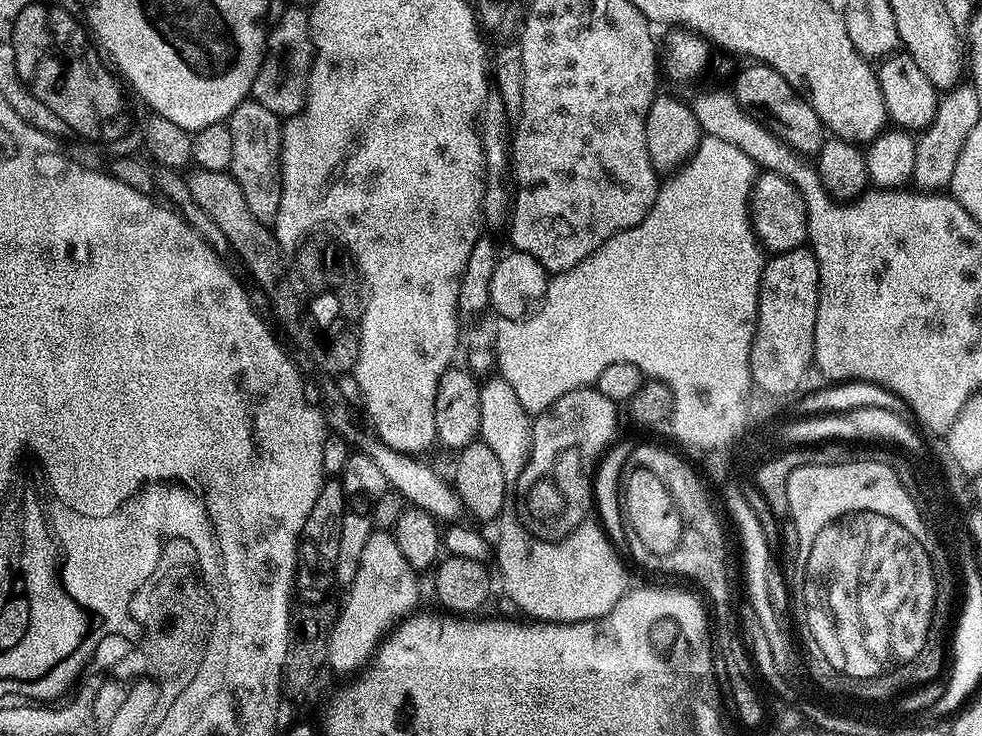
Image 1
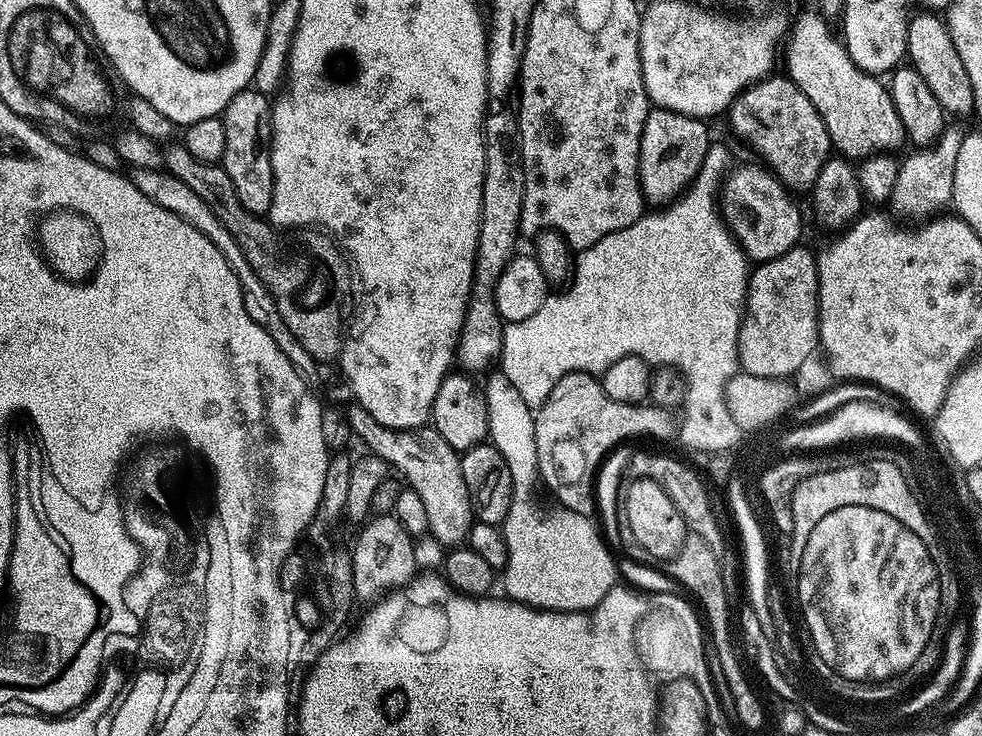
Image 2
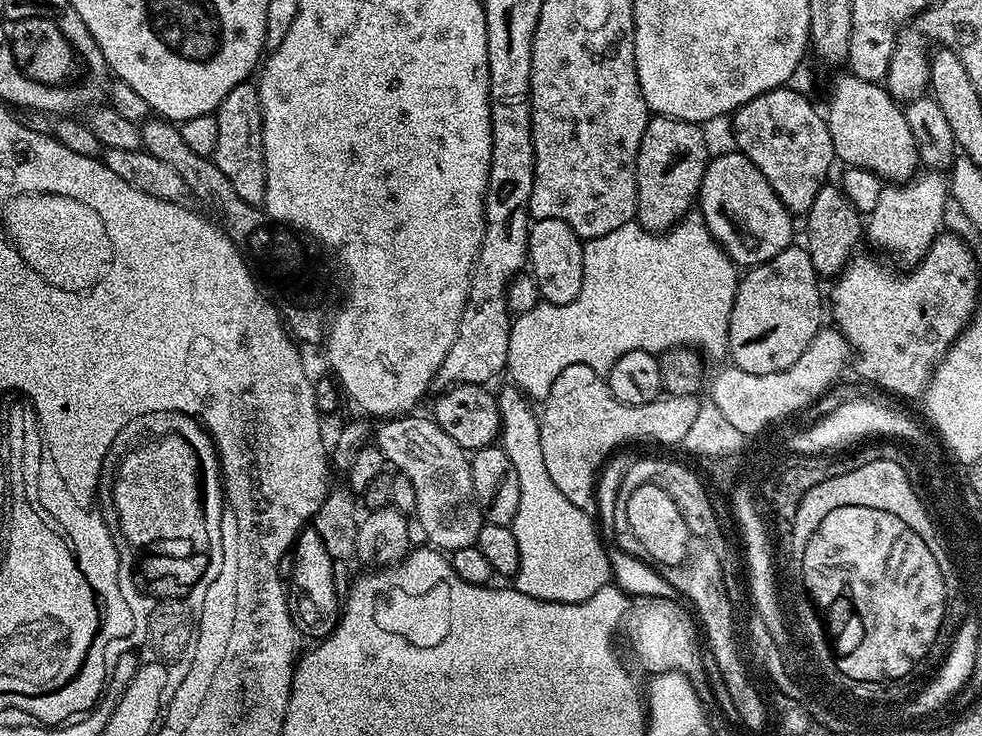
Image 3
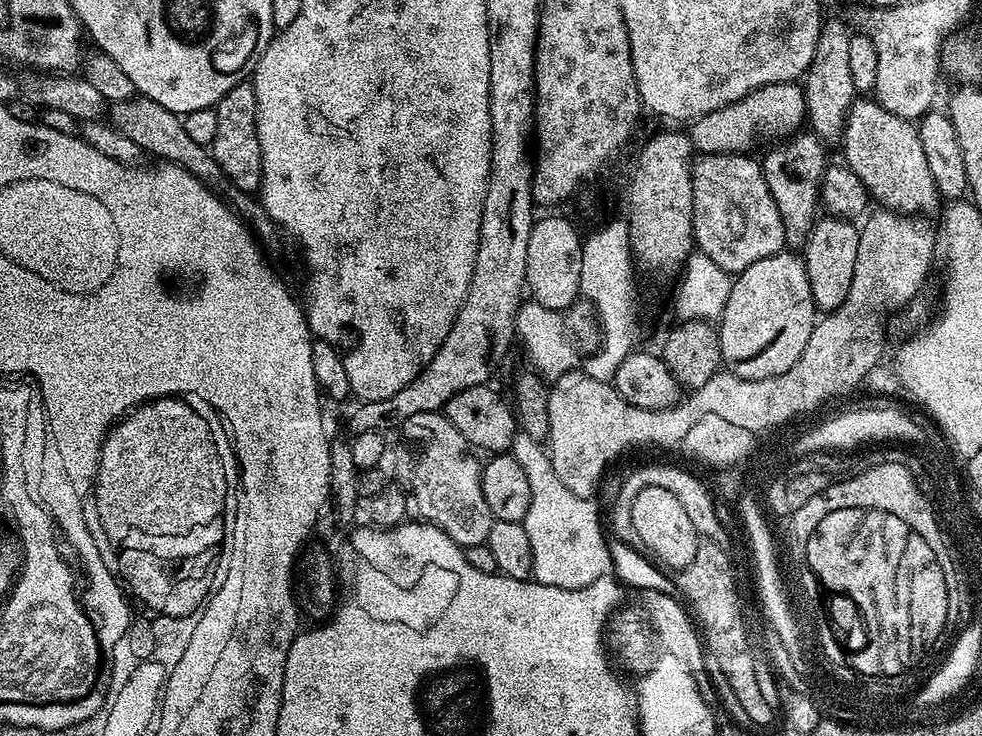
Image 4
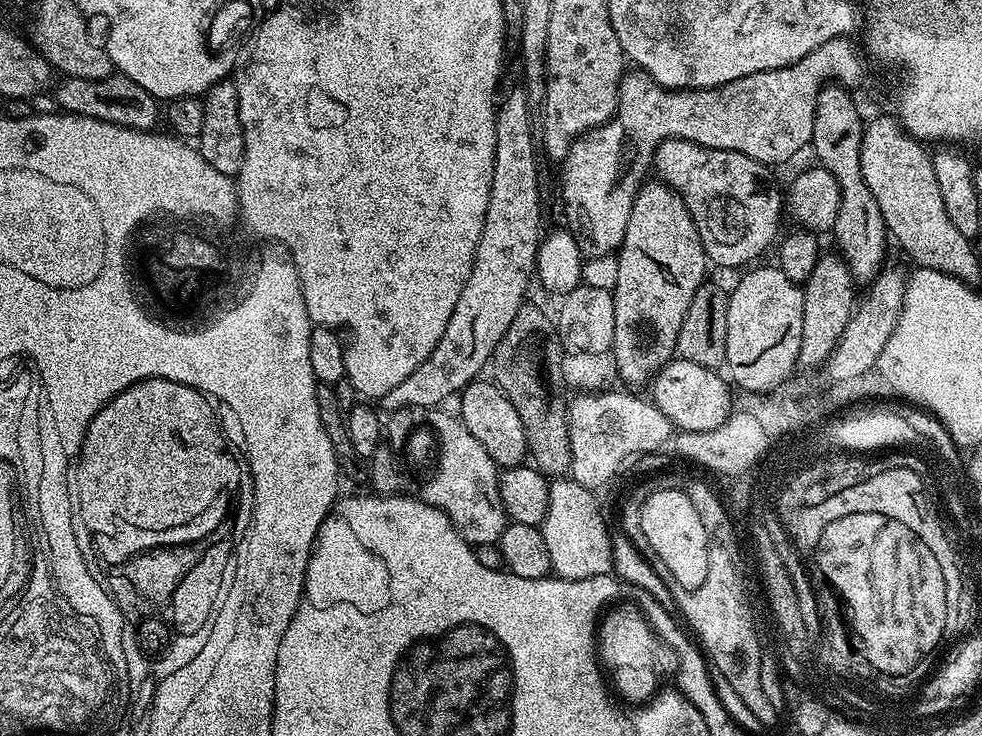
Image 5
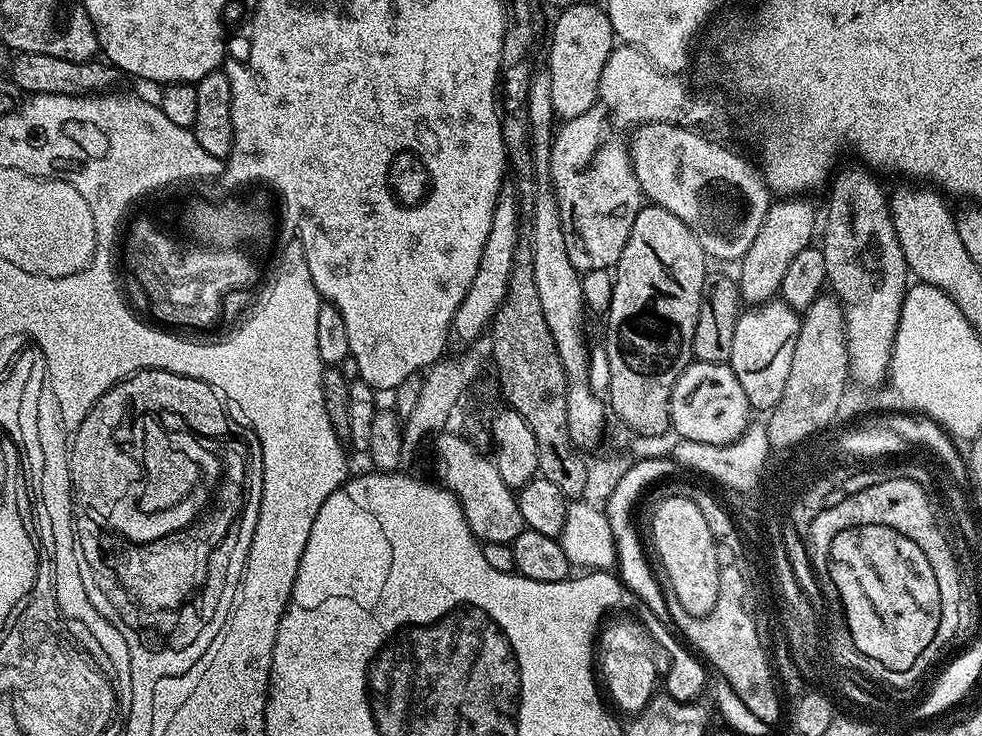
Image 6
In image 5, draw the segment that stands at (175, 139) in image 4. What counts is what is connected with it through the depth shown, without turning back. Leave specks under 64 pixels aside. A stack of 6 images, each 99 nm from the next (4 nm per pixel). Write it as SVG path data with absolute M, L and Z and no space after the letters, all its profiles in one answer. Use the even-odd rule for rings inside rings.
M113 74L105 80L87 80L70 76L61 81L60 89L55 90L54 97L57 105L65 113L89 116L95 120L121 124L137 130L152 130L157 127L156 123L159 120L161 123L162 108L156 97L142 90L142 86L138 86L138 82L134 82L128 76Z

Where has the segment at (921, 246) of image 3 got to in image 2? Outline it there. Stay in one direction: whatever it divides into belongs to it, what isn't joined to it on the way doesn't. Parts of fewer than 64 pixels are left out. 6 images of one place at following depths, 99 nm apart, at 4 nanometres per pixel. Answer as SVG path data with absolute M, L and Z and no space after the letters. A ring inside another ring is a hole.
M948 126L940 133L935 143L917 147L915 150L912 150L916 152L910 153L906 158L903 157L903 159L900 160L900 169L898 170L898 182L894 182L894 194L890 201L891 207L894 206L902 212L920 216L916 218L928 218L933 214L939 213L941 210L947 209L952 203L954 166L958 162L958 150L962 147L964 138L965 133L963 131L959 132L958 129Z

